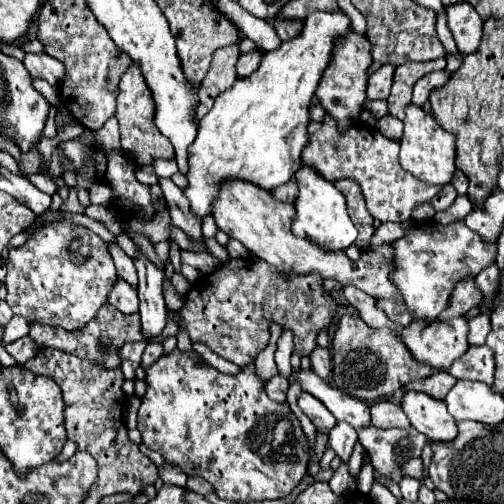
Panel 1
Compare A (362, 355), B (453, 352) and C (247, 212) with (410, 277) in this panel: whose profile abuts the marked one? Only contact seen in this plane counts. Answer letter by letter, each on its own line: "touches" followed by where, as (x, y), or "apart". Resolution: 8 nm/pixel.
A: apart
B: touches (424, 319)
C: touches (390, 272)

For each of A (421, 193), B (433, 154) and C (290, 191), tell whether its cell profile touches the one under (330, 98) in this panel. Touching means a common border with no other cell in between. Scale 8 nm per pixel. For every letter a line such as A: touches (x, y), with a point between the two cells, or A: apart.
A: touches (337, 122)
B: apart
C: apart

